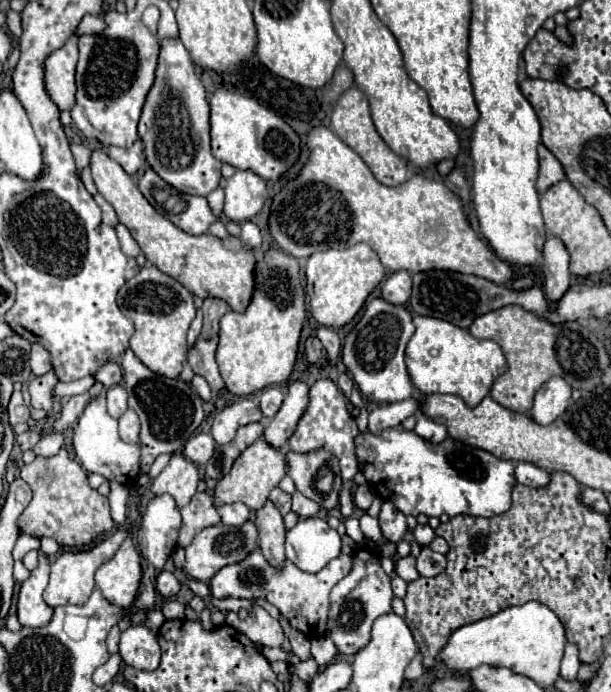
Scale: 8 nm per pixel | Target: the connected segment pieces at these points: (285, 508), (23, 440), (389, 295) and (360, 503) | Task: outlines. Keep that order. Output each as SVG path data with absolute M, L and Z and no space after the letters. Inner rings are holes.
M274 488L272 490L272 494L270 494L270 500L276 504L276 508L280 510L280 514L284 516L284 514L288 514L290 512L290 500L292 500L292 496L290 494L286 494L286 492L282 492L280 488Z
M32 430L22 432L22 434L18 434L18 436L16 436L16 444L20 446L20 450L22 450L22 452L32 450L32 446L34 446L38 440L40 440L40 436L38 436L36 432L32 432Z
M406 270L394 272L388 276L388 280L382 286L382 298L390 304L406 304L410 298L412 280Z
M362 484L354 490L354 504L360 508L360 510L368 510L370 504L374 500L374 490L370 484Z

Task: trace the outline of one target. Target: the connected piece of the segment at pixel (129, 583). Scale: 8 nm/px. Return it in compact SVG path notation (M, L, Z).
M130 538L118 548L118 552L96 570L96 586L104 598L116 606L132 610L132 602L138 594L142 576L142 560Z

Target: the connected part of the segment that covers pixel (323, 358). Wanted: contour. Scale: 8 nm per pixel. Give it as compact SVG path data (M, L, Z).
M316 336L306 338L306 344L304 346L306 346L306 360L310 364L320 364L320 366L326 366L328 364L326 348L322 346L322 342Z

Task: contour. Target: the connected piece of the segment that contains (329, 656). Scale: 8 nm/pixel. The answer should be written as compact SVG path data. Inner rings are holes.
M318 636L318 638L312 638L310 651L312 658L316 660L316 664L318 664L320 668L328 666L328 664L334 660L334 656L338 654L338 652L336 652L334 642L332 642L328 636Z

